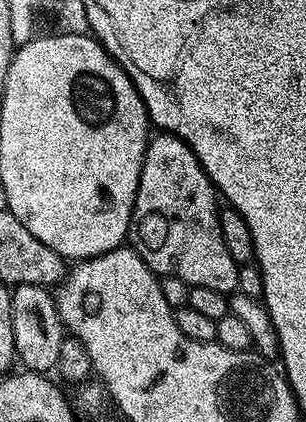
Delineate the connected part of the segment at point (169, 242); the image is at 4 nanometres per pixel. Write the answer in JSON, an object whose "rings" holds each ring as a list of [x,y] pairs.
{"rings":[[[154,132],[145,148],[141,182],[129,224],[128,244],[141,256],[143,263],[161,277],[178,277],[191,287],[211,287],[220,293],[232,294],[237,289],[239,266],[235,259],[231,259],[227,243],[223,243],[221,209],[217,201],[219,194],[213,187],[213,180],[205,173],[187,142],[173,133]]]}

